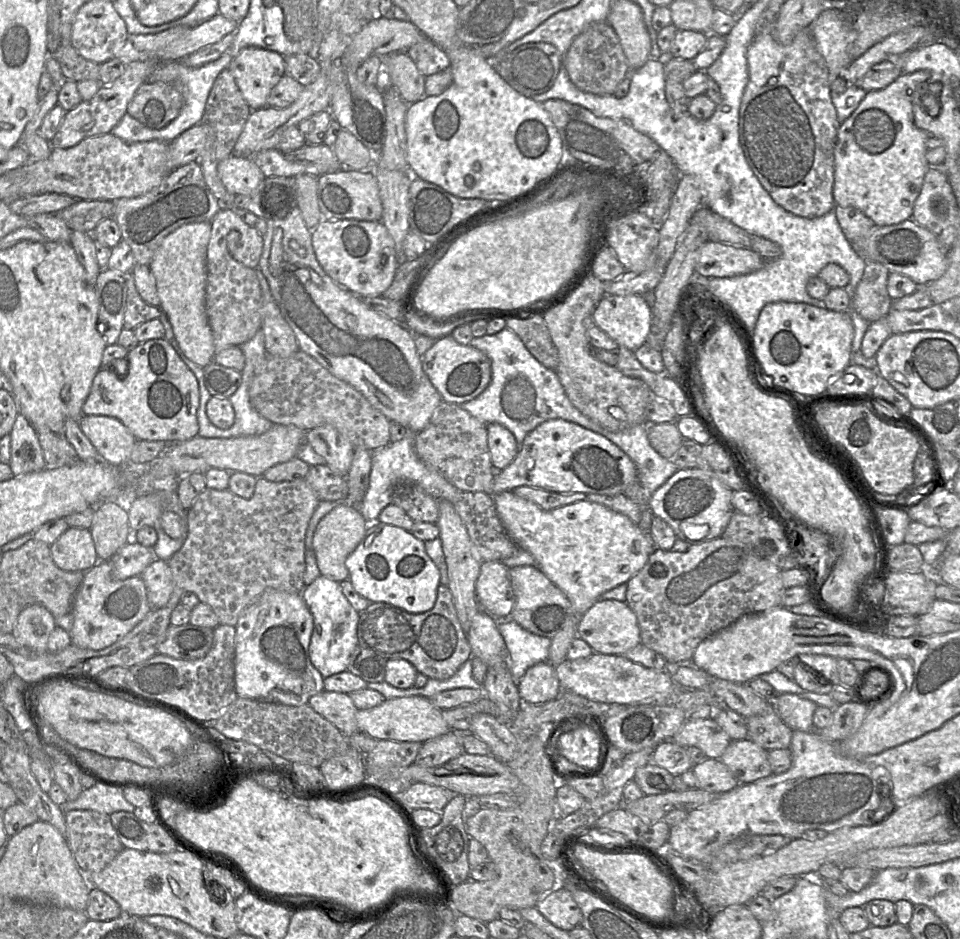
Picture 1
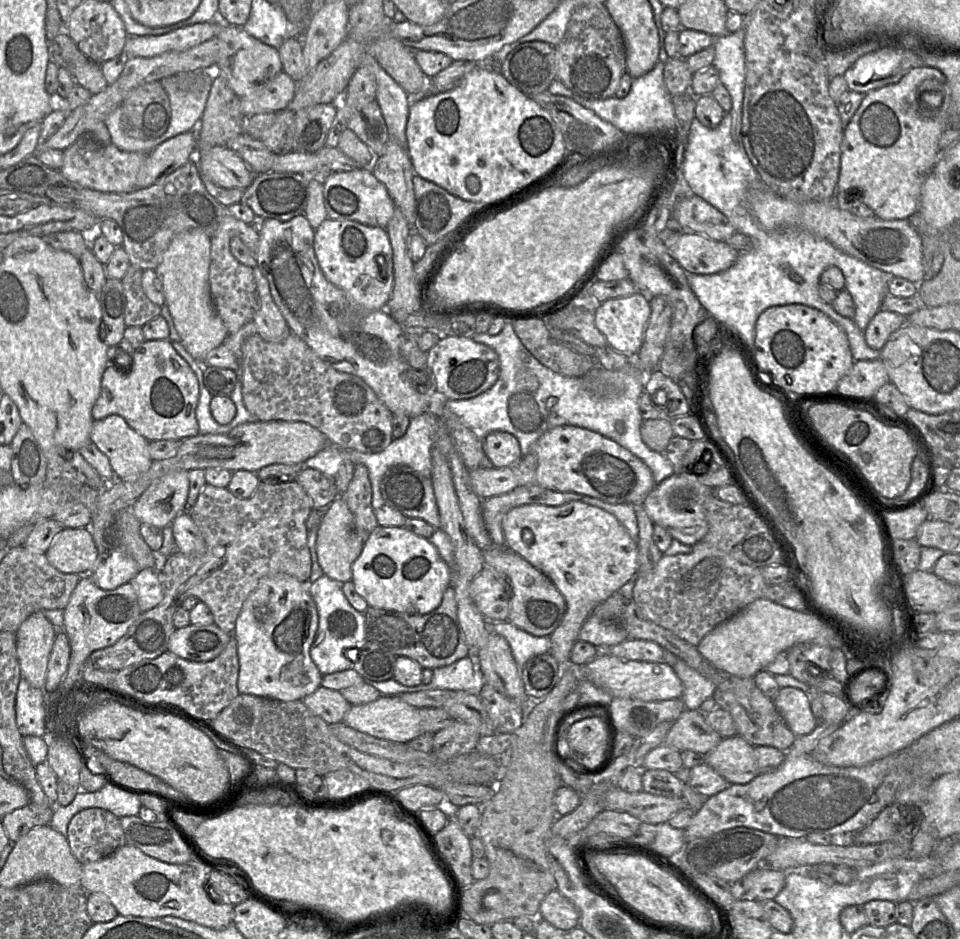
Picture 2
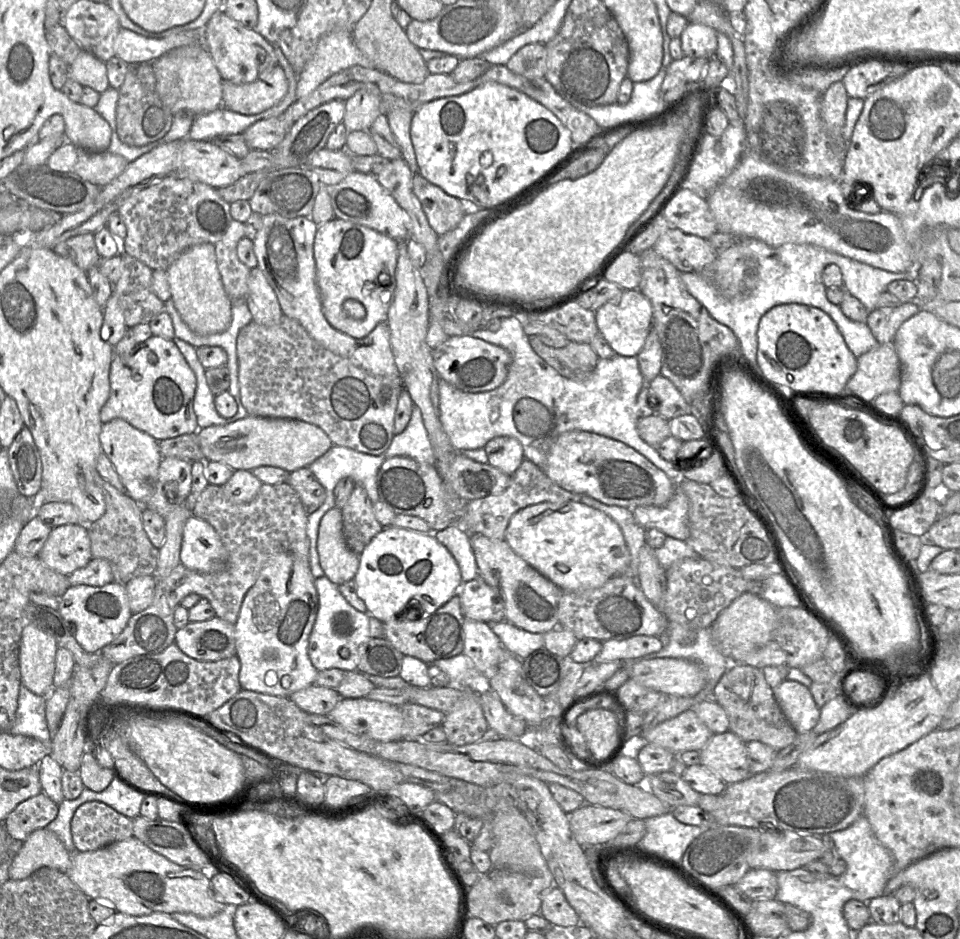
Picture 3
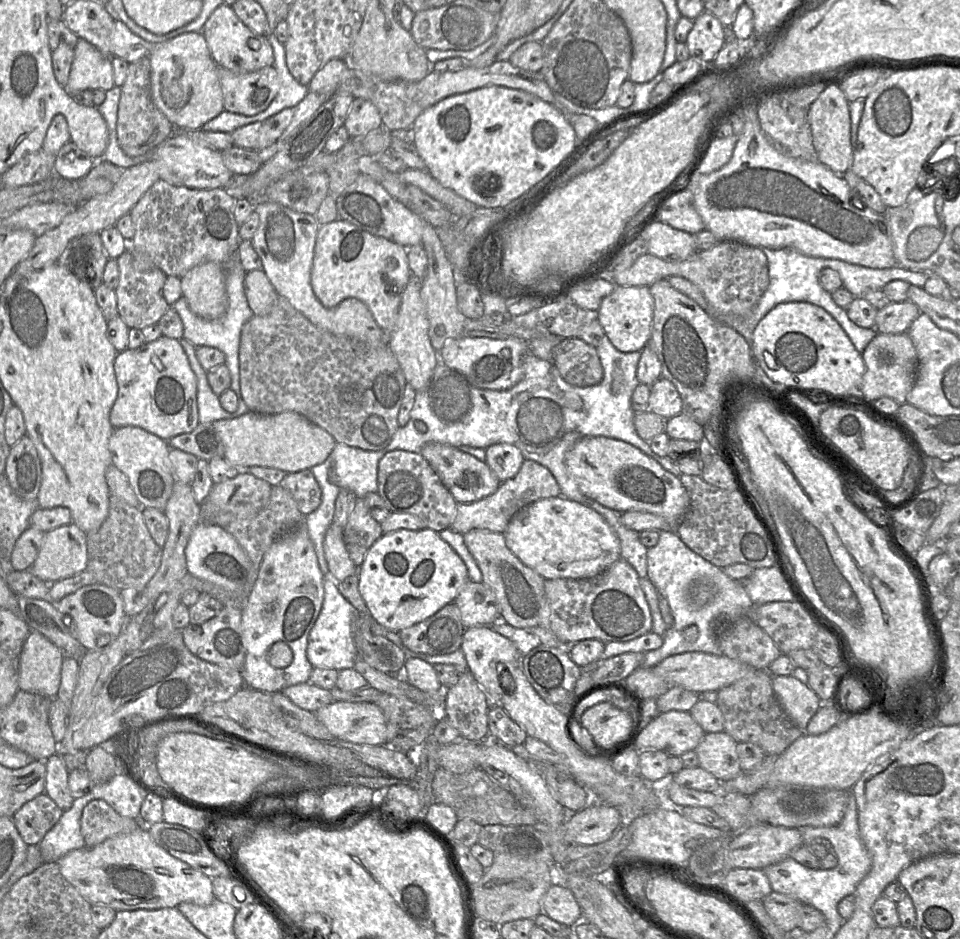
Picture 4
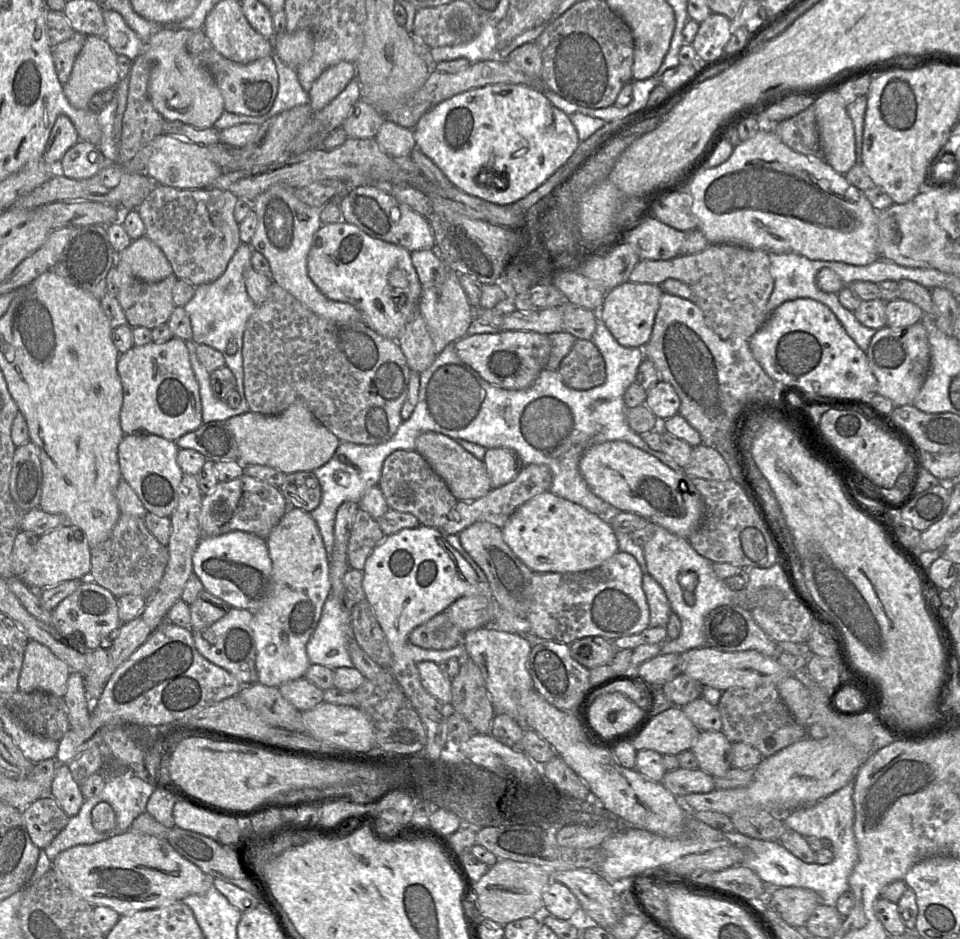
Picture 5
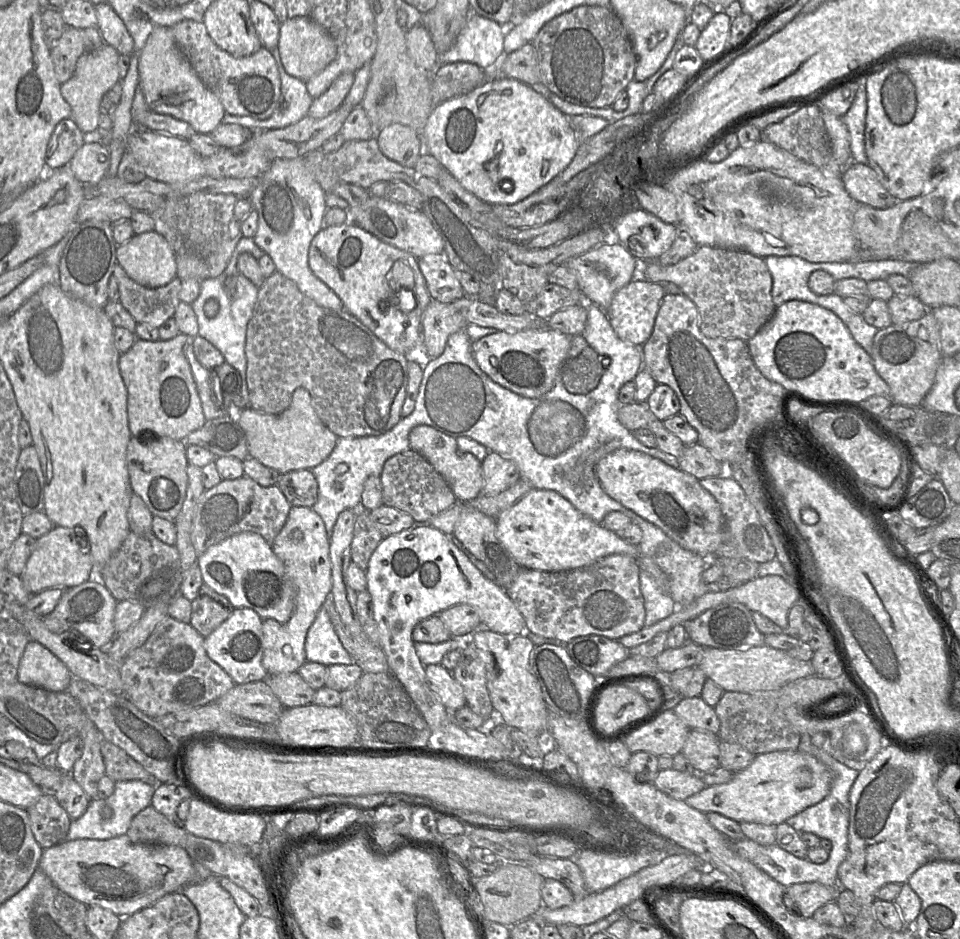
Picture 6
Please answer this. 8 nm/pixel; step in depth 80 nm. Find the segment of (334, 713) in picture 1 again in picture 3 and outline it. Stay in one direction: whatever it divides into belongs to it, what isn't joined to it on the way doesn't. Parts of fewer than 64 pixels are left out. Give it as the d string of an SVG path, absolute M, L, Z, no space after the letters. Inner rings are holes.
M313 684L294 692L289 699L304 712L327 715L342 698L336 689Z

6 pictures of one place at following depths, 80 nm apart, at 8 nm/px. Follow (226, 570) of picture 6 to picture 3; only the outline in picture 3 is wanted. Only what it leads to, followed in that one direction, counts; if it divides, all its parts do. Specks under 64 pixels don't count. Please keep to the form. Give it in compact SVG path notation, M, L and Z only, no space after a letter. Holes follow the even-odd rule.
M191 516L182 536L180 561L187 569L210 574L223 571L228 564L228 552L214 528Z

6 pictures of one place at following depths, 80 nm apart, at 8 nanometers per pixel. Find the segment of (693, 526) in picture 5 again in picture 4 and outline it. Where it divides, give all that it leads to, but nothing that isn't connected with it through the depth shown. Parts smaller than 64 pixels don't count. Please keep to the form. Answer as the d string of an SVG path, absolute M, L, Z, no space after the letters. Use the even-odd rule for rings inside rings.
M605 436L584 437L567 452L565 465L587 498L618 512L650 512L678 524L689 507L690 498L680 478L625 441Z

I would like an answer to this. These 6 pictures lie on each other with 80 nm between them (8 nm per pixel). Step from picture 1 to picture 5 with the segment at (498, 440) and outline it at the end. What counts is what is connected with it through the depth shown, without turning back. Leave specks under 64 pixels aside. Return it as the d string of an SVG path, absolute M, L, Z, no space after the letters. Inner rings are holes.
M489 448L483 460L492 489L501 487L517 477L523 467L520 456L509 448Z

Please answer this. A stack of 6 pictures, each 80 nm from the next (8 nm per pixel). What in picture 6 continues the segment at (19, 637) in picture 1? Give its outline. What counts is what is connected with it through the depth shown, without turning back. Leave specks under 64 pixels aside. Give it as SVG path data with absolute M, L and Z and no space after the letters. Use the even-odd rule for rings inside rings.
M30 640L18 667L17 680L54 692L67 691L72 675L66 665L48 648Z

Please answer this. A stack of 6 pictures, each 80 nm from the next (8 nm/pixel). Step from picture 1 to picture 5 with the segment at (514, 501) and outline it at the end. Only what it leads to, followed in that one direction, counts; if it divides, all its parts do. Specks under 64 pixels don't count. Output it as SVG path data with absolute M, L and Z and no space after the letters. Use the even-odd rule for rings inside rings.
M549 491L521 505L501 530L505 543L534 573L590 570L619 551L616 532L605 518Z

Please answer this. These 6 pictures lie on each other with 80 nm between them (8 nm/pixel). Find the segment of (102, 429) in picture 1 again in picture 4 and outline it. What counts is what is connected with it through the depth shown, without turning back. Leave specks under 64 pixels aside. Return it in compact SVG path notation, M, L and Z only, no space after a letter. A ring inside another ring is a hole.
M135 426L114 428L108 442L112 465L128 479L141 508L164 511L175 483L168 442Z

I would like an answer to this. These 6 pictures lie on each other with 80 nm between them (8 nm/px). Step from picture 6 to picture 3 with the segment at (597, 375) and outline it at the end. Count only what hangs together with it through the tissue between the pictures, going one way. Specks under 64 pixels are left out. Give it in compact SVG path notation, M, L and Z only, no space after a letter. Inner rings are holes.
M528 337L528 341L539 357L570 380L588 379L597 366L599 357L588 343L571 341L564 347L554 348L534 337Z

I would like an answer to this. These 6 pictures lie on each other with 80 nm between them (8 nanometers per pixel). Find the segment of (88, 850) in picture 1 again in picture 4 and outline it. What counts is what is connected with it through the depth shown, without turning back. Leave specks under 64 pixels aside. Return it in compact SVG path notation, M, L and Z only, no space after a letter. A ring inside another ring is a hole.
M103 800L88 803L81 815L85 847L94 847L109 838L130 834L138 829L138 821L119 815Z

